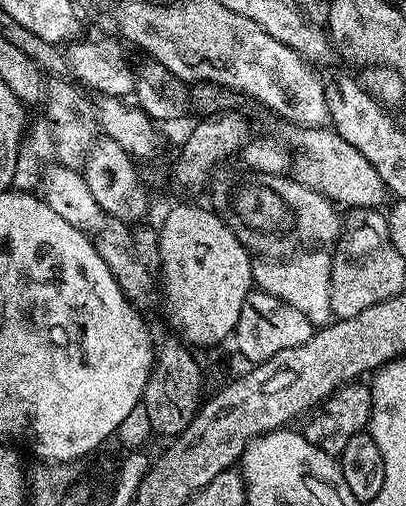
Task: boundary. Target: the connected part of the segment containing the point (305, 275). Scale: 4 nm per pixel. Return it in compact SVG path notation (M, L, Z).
M301 241L287 245L282 242L273 244L267 245L266 248L259 244L255 248L256 251L254 250L251 264L254 285L262 293L282 300L284 305L290 306L294 313L304 316L313 326L326 325L333 316L332 301L329 300L329 288L334 272L332 255L319 248L307 249Z

